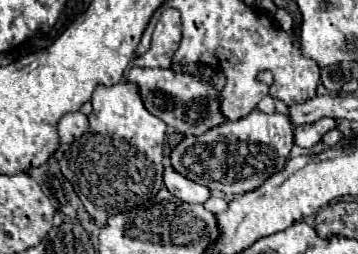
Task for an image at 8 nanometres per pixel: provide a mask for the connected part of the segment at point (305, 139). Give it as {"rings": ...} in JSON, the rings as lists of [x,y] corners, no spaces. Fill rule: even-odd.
{"rings":[[[322,118],[314,124],[302,124],[294,130],[294,142],[300,146],[300,148],[312,148],[314,144],[318,144],[322,140],[322,136],[336,128],[338,126],[338,120],[334,118]]]}

